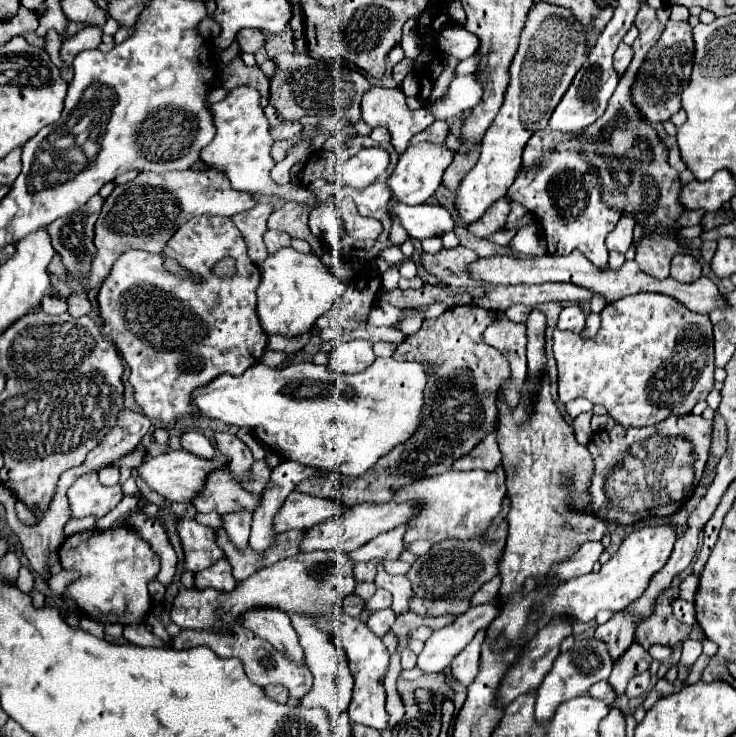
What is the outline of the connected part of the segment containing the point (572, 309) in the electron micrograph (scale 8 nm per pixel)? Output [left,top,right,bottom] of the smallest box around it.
[559,306,585,332]

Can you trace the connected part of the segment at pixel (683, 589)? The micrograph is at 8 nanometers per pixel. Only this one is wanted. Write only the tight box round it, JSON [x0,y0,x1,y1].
[680,574,699,602]

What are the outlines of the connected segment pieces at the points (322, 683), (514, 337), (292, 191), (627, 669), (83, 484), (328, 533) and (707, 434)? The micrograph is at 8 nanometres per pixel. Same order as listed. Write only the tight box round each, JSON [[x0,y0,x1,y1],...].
[[291,614,353,720],[483,312,527,408],[201,86,319,210],[609,644,653,694],[67,472,121,518],[301,502,417,552],[683,414,713,480]]

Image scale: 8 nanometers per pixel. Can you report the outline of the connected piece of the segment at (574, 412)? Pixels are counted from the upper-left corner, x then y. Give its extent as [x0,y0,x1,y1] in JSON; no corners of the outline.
[565,398,593,418]

